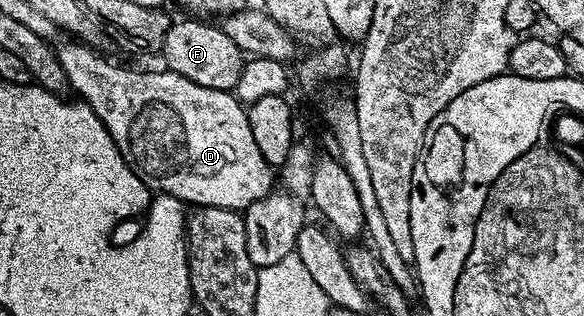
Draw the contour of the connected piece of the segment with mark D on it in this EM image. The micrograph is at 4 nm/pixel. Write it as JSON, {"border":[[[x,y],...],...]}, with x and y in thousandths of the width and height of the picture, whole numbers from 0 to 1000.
{"border":[[[123,127],[96,149],[116,269],[149,326],[207,475],[217,516],[265,614],[300,620],[320,652],[372,652],[414,674],[473,592],[473,535],[454,506],[426,402],[423,342],[396,291],[337,272],[310,234],[274,222],[224,222],[204,209],[147,136]]]}

